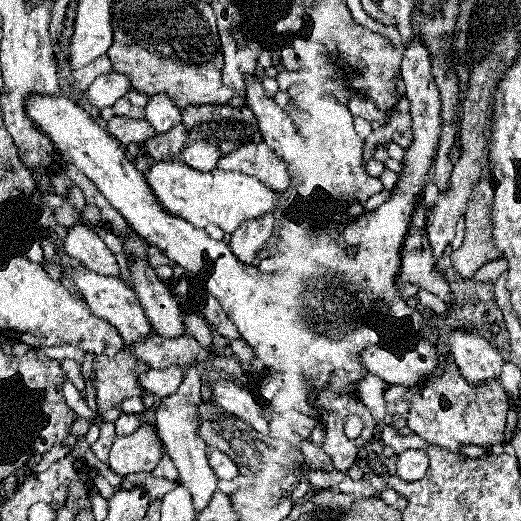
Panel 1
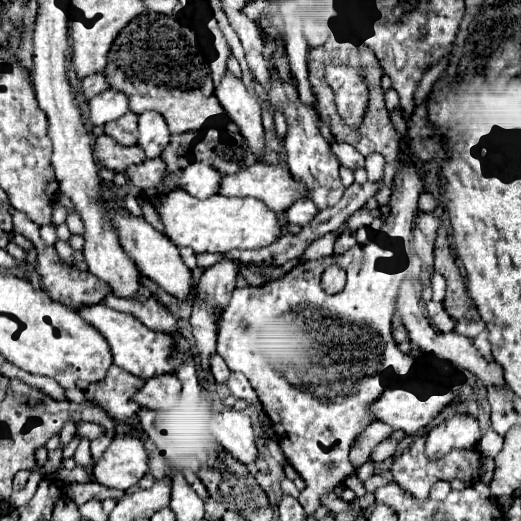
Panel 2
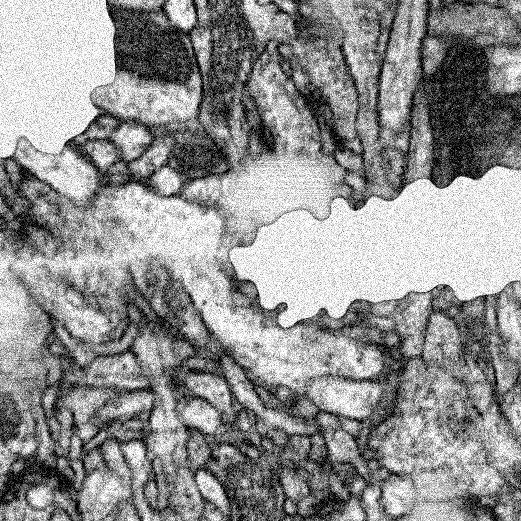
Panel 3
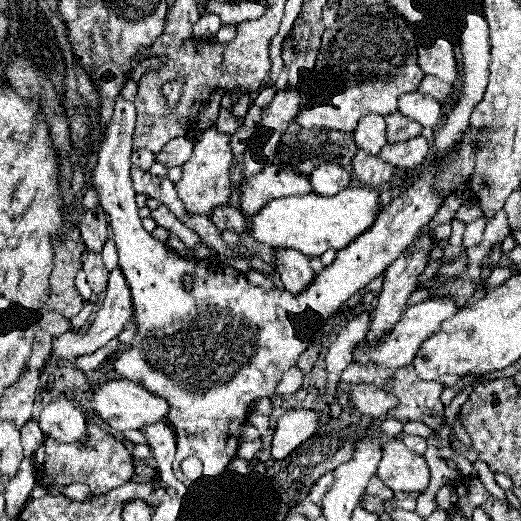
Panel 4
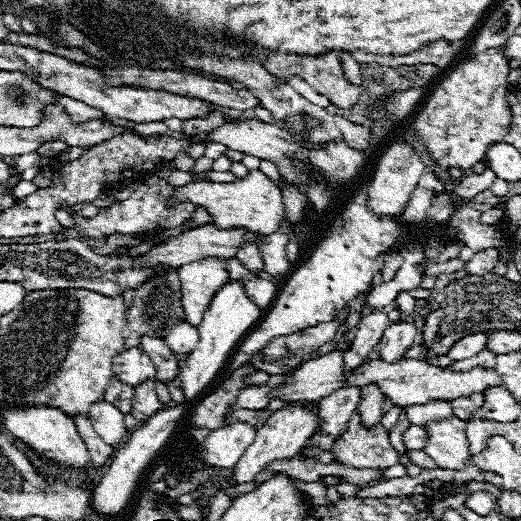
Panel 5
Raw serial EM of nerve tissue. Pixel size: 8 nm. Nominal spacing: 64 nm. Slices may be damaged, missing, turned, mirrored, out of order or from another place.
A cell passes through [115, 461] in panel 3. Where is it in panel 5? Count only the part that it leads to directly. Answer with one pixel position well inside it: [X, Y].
[415, 438]

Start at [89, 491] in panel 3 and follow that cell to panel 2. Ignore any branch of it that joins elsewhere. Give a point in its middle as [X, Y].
[126, 461]

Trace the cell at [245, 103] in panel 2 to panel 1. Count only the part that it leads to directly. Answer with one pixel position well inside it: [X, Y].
[279, 132]

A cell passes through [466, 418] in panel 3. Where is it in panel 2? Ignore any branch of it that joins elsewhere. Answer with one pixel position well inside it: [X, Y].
[415, 473]

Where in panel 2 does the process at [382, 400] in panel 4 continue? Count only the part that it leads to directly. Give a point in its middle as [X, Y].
[163, 393]

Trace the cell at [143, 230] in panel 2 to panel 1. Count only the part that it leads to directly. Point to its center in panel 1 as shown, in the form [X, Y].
[314, 299]

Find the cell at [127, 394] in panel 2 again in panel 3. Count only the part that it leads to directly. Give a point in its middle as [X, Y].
[82, 403]

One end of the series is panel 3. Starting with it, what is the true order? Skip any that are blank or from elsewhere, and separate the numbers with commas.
3, 5, 1, 4, 2

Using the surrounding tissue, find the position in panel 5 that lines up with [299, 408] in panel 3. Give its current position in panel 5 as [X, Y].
[397, 243]

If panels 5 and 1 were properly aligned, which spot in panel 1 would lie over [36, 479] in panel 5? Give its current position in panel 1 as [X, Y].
[36, 24]

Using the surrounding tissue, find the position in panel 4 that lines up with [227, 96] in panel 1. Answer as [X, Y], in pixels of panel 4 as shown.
[309, 120]

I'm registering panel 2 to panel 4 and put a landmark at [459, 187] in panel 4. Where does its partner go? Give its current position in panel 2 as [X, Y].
[61, 187]

